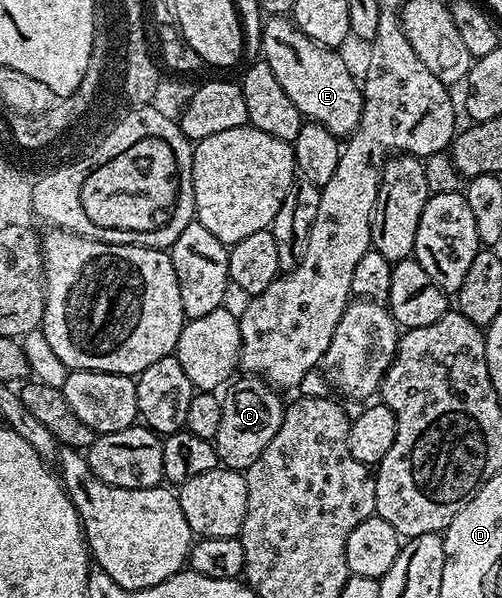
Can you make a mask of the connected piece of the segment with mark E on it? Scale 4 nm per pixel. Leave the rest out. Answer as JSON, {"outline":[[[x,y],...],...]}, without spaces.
{"outline":[[[272,16],[260,31],[262,60],[274,72],[286,96],[294,100],[294,108],[307,121],[322,124],[331,134],[347,136],[360,125],[364,111],[361,83],[348,71],[344,58],[335,49],[310,40],[288,16]]]}

